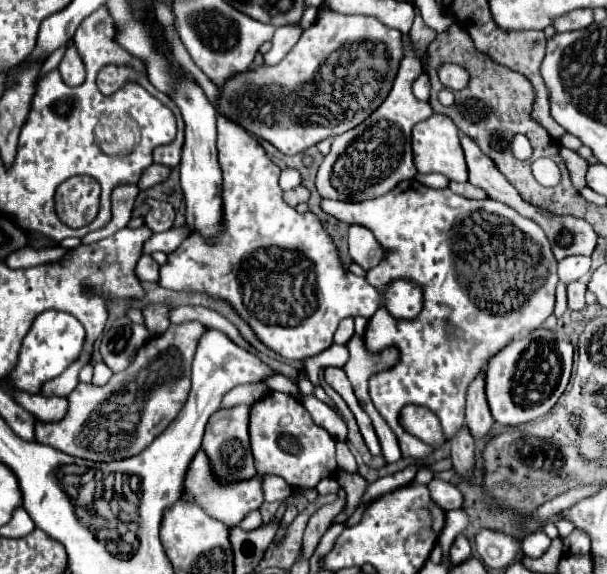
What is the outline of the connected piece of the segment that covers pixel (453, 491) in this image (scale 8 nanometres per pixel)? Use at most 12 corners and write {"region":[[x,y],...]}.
{"region":[[432,479],[430,497],[446,511],[458,509],[464,495],[452,481]]}

